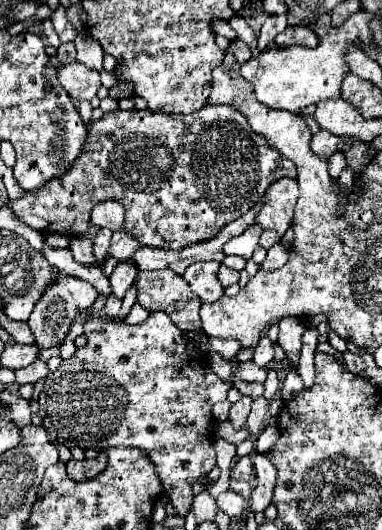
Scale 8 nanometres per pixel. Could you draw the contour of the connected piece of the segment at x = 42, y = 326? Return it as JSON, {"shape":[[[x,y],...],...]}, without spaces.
{"shape":[[[60,277],[58,283],[50,285],[44,295],[38,299],[30,319],[28,319],[28,325],[36,337],[36,345],[40,349],[50,349],[50,347],[60,347],[70,331],[70,325],[72,321],[84,311],[84,309],[90,309],[94,305],[94,301],[98,299],[98,293],[96,289],[82,281],[82,279],[72,279],[72,277]]]}

